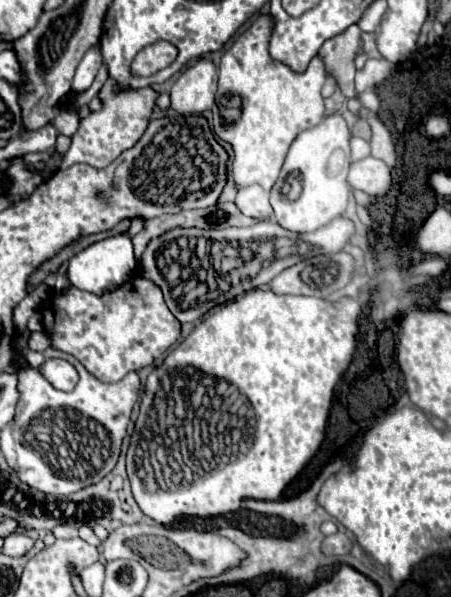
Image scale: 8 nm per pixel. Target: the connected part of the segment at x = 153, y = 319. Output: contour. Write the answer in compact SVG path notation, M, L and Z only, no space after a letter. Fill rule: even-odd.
M142 274L100 296L70 286L62 294L52 294L42 310L48 310L40 314L52 346L72 354L100 382L120 382L128 372L150 366L176 344L182 332L182 324L164 304L160 286Z

